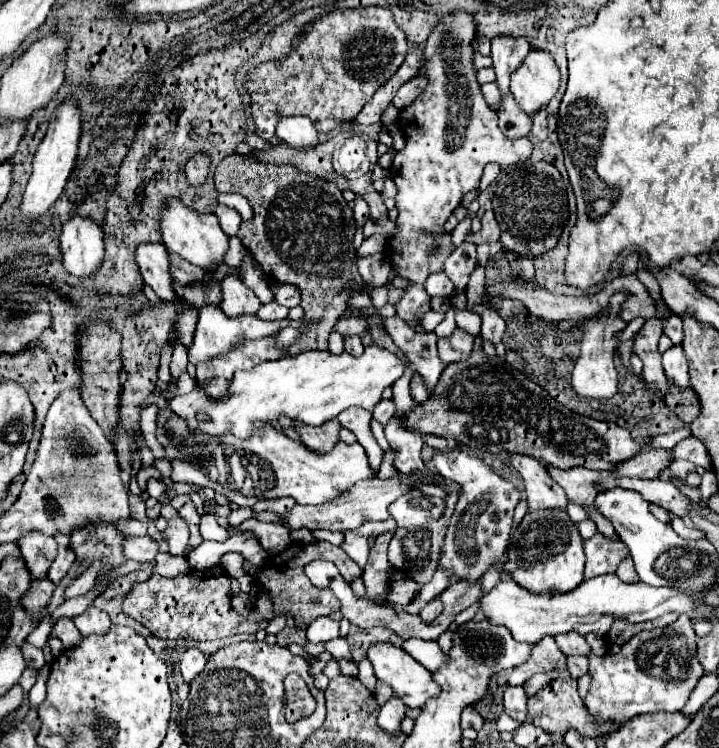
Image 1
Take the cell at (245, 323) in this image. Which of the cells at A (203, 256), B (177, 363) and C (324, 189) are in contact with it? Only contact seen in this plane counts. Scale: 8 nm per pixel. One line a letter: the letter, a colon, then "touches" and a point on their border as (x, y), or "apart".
A: apart
B: touches (187, 355)
C: touches (304, 323)

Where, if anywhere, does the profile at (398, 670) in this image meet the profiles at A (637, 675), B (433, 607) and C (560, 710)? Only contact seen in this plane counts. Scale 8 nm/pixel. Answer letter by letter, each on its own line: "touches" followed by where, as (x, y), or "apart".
A: apart
B: apart
C: apart

